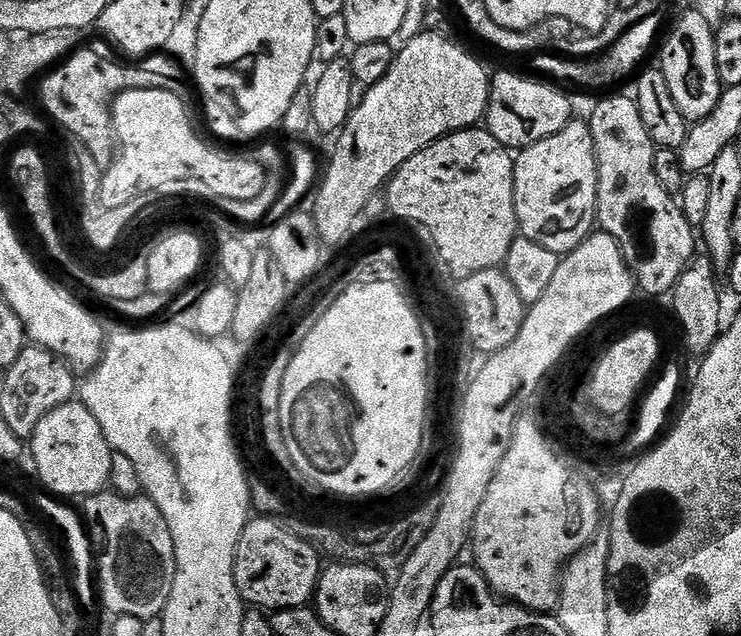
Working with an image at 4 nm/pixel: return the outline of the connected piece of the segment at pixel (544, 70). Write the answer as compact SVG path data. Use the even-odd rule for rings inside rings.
M653 14L642 18L642 22L630 26L626 30L626 34L622 34L622 38L618 38L610 47L605 48L603 52L599 52L596 56L573 58L570 56L557 56L555 54L537 55L535 57L536 68L541 72L537 73L539 73L541 77L551 78L556 82L563 82L565 85L577 84L580 88L615 89L612 87L614 87L615 84L622 83L628 75L631 77L633 73L645 63L643 60L647 58L648 51L650 51L652 47L652 51L657 47L658 37L661 35L660 20L658 17L659 15ZM560 80L565 80L565 82Z

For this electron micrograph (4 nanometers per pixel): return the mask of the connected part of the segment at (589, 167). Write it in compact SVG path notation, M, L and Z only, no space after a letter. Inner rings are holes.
M573 119L558 134L519 149L514 160L514 206L519 235L554 250L561 258L573 252L597 227L598 162L587 123Z

